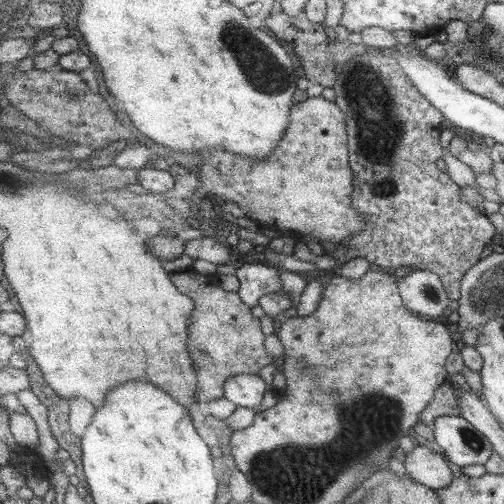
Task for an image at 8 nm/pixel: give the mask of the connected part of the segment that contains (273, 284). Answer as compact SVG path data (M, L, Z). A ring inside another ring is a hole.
M261 264L241 266L235 274L241 283L240 297L249 306L259 305L260 298L266 294L284 292L285 284L279 276L281 269L278 266L269 267Z

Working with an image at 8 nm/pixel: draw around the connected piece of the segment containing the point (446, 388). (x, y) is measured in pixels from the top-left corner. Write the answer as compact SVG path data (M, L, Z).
M446 382L436 392L434 401L422 412L420 422L433 430L436 420L440 416L461 415L461 407L458 398L460 392L457 387Z

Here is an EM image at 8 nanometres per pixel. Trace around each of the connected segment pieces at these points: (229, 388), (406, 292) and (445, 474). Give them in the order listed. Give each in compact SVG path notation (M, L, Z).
M240 374L226 382L226 397L238 407L257 410L263 394L269 390L267 382L256 374Z
M417 269L404 277L396 277L403 300L414 314L431 320L443 320L443 312L450 304L450 298L441 277L434 272Z
M416 443L413 449L404 451L401 457L406 472L427 488L438 491L453 482L453 470L449 468L449 463L442 454Z

